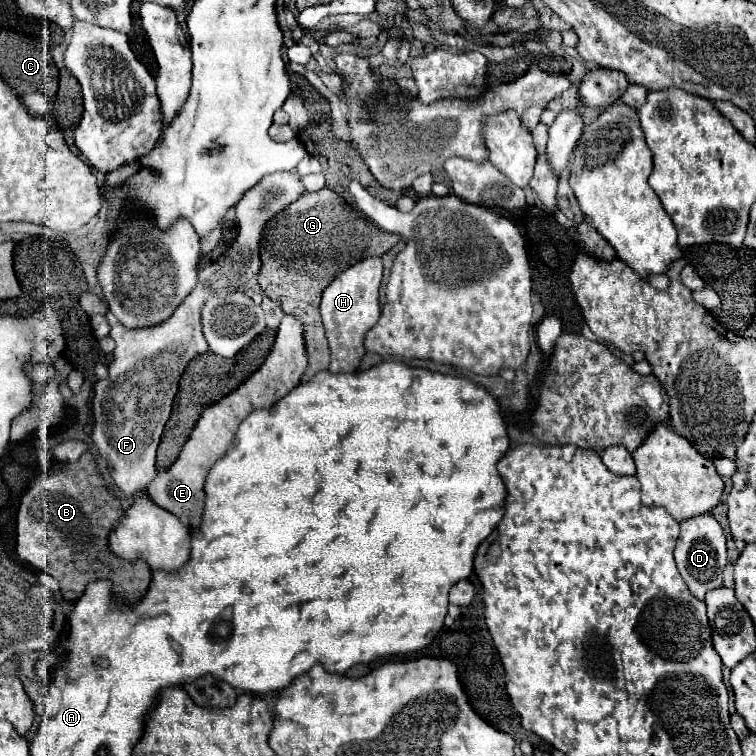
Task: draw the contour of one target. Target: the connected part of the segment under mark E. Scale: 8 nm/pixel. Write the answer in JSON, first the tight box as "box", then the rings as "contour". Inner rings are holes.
{"box":[147,316,307,528],"contour":[[[285,316],[277,330],[275,344],[273,344],[267,360],[263,362],[263,366],[249,380],[245,380],[235,392],[227,394],[225,398],[221,398],[219,402],[215,402],[213,406],[203,410],[197,426],[193,428],[187,444],[181,450],[181,456],[177,458],[177,462],[169,470],[159,472],[157,480],[153,480],[153,484],[149,484],[147,496],[159,508],[175,514],[189,528],[201,526],[203,502],[205,502],[203,486],[205,486],[205,478],[207,478],[211,466],[227,454],[243,418],[247,418],[255,410],[271,408],[277,400],[281,400],[287,392],[291,392],[301,382],[301,376],[307,368],[307,356],[305,356],[303,342],[305,340],[303,340],[301,322],[293,316]]]}

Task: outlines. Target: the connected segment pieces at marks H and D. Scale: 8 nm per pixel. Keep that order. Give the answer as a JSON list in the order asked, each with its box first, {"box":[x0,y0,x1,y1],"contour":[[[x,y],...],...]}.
[{"box":[321,258,383,372],"contour":[[[365,258],[341,272],[321,296],[321,316],[331,348],[331,372],[355,372],[365,354],[363,338],[379,320],[379,284],[383,278],[381,258]]]},{"box":[675,514,727,600],"contour":[[[713,514],[697,516],[693,520],[681,522],[681,534],[675,548],[675,562],[687,588],[697,600],[703,600],[709,590],[721,586],[723,570],[727,564],[727,548],[725,548],[725,534],[719,522],[713,518]]]}]

